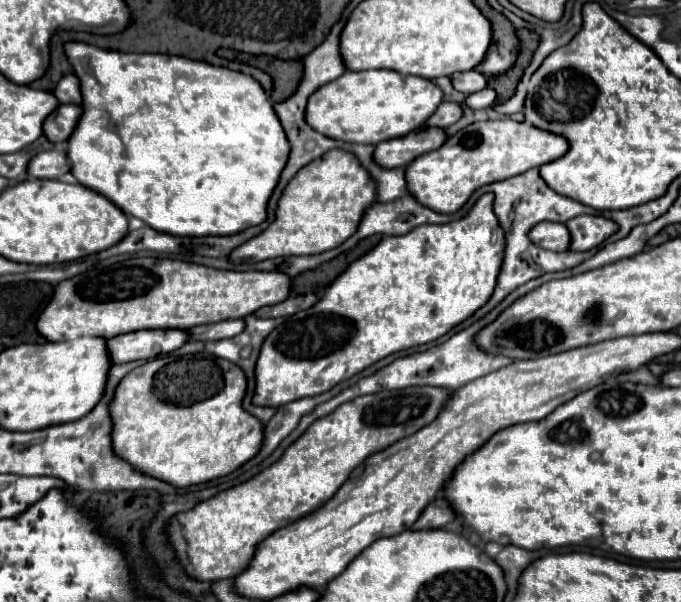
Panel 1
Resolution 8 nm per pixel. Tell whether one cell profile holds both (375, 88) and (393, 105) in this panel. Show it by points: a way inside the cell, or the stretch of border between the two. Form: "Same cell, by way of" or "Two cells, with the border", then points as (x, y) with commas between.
Same cell, by way of (387, 94)

